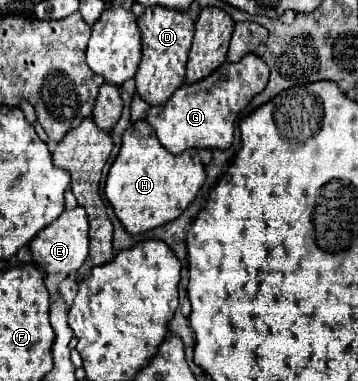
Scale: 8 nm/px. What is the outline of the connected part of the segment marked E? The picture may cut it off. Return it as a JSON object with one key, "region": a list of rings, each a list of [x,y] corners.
{"region":[[[75,207],[71,211],[63,211],[59,219],[49,223],[35,239],[29,243],[33,263],[45,271],[45,273],[75,273],[83,261],[87,259],[87,249],[89,249],[89,223],[87,223],[87,213],[83,207]]]}

